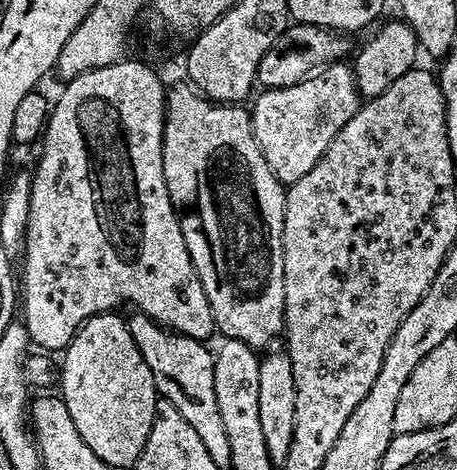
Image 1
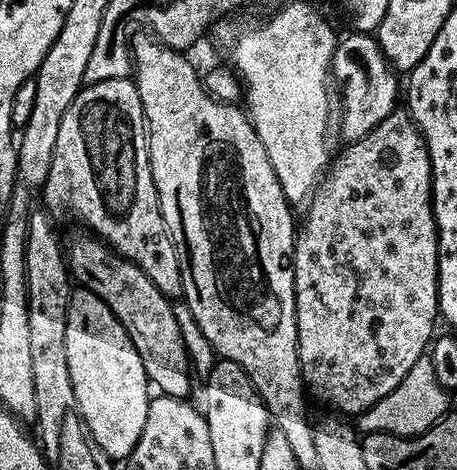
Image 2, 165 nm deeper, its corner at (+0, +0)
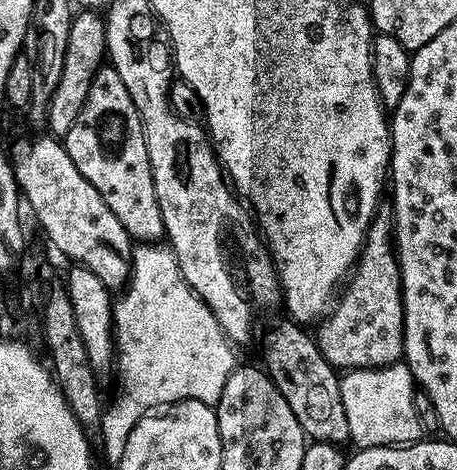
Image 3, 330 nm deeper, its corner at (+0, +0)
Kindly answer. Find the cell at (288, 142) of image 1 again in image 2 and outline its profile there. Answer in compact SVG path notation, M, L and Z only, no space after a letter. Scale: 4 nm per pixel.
M353 31L353 36L348 36L337 43L332 59L331 79L344 84L344 89L338 96L344 99L344 136L345 141L361 140L370 130L382 122L390 113L397 111L396 104L396 79L394 71L387 58L382 54L380 44L375 35L367 32Z

